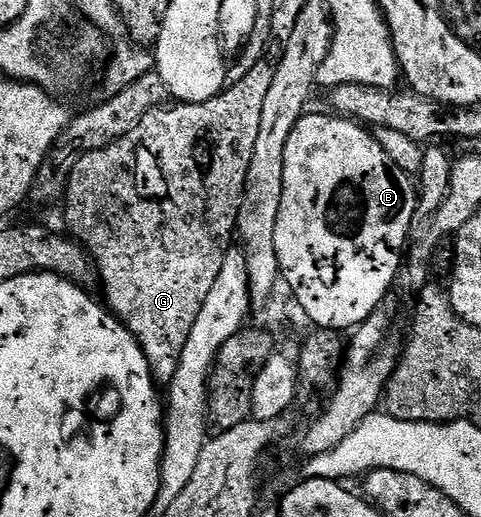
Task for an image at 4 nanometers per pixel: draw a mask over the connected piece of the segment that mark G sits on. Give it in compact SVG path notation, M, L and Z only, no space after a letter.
M268 59L259 61L243 79L230 83L219 95L202 104L177 102L172 105L174 108L162 106L151 110L151 114L147 114L147 118L143 118L143 122L139 122L139 126L135 126L135 130L131 130L123 138L119 138L119 142L115 142L103 150L95 150L86 156L78 156L77 165L69 173L69 182L65 185L63 193L65 224L70 228L68 231L75 237L77 243L89 253L92 263L95 265L96 275L97 272L101 275L101 284L105 287L103 300L108 311L112 312L128 328L129 333L137 339L147 358L149 368L158 381L170 382L175 377L188 335L191 334L192 326L199 317L207 294L210 293L215 280L219 277L224 256L228 254L229 248L234 243L237 215L245 193L247 174L251 170L251 154L255 154L255 138L259 138L259 122L263 122L263 101L271 91L271 82L275 82L277 73L277 64L269 63Z

